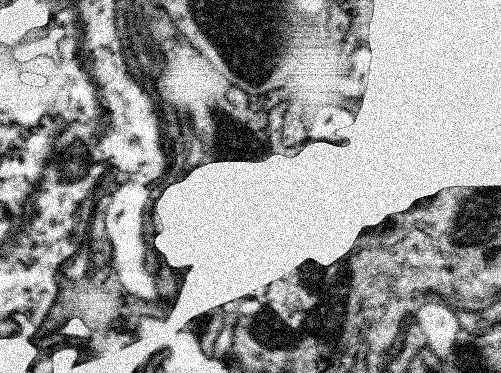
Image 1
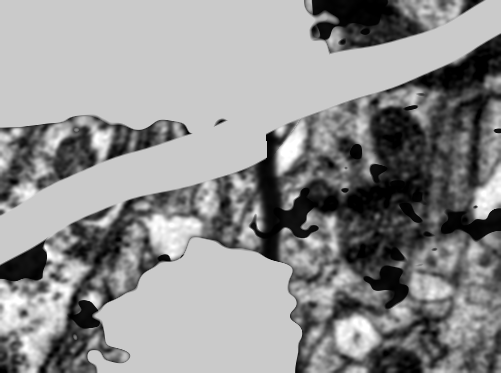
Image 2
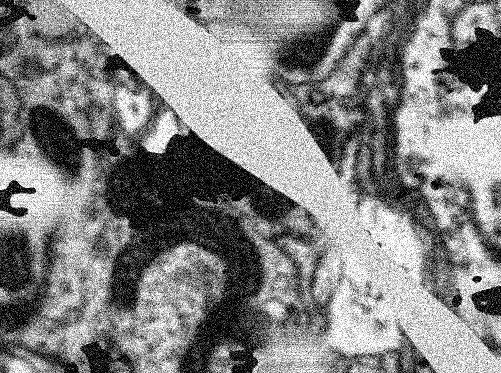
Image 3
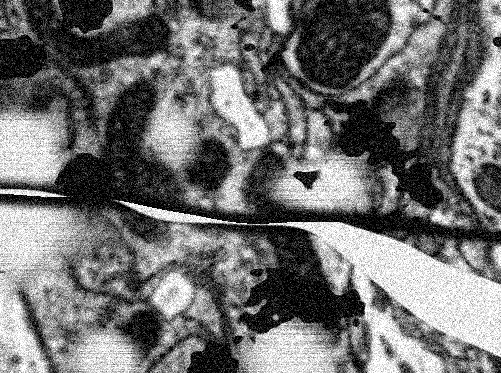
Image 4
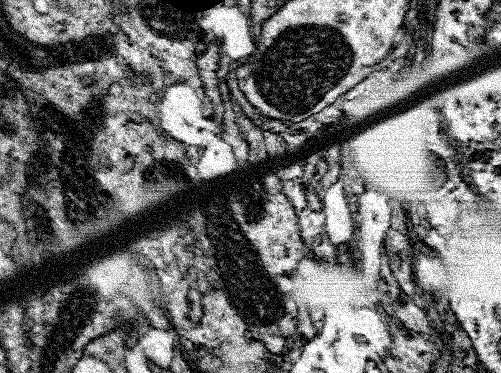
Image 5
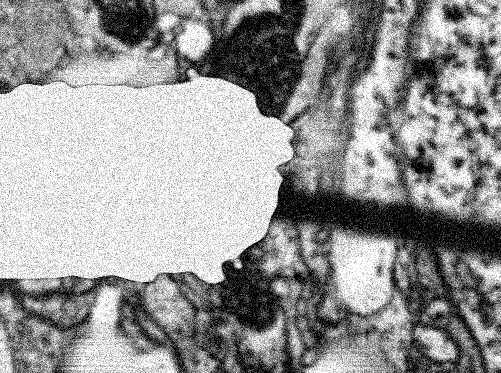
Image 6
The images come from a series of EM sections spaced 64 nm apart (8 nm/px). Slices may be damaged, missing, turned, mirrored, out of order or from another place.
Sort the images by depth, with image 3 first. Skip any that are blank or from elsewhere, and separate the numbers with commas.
3, 6, 1, 5, 4, 2

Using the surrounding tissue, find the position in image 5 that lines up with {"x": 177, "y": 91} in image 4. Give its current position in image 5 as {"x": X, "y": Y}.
{"x": 133, "y": 108}

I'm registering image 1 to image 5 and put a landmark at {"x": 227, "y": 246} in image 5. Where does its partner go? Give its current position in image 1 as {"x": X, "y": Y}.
{"x": 333, "y": 307}

